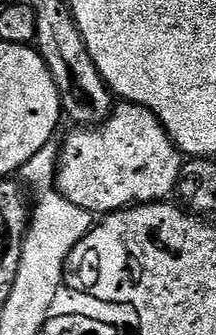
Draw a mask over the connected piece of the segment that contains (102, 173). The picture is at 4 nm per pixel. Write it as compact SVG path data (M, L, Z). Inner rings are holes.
M121 101L103 124L75 130L76 132L62 142L54 183L57 193L72 204L94 216L103 216L127 209L136 203L167 201L177 191L184 156L174 145L156 114L146 107Z

